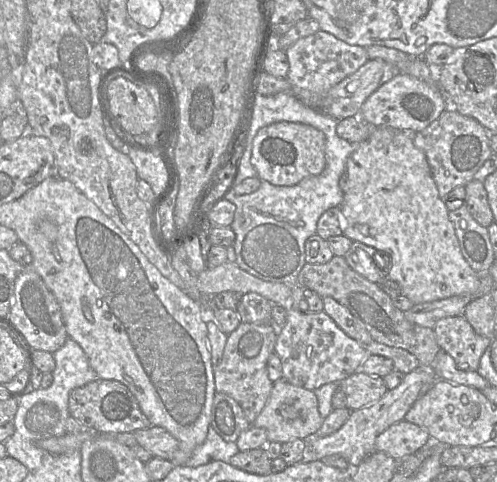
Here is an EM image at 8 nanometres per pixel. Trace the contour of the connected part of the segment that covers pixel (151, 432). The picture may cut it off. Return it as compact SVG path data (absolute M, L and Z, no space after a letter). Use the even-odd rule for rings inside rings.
M151 426L133 433L137 443L149 451L153 457L170 461L178 449L177 439L162 427Z

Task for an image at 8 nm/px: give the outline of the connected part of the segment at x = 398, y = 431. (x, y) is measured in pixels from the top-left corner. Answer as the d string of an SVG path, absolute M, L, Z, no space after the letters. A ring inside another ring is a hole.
M402 420L376 438L375 449L398 461L420 450L429 439L425 429Z

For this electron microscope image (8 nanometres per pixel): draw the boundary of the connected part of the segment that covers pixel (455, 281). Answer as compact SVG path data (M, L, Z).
M389 127L375 128L370 136L365 141L359 143L354 152L349 156L346 163L346 174L348 176L348 182L346 184L346 191L344 192L341 211L347 219L347 227L343 232L343 235L347 236L352 241L362 242L368 246L374 247L382 254L388 254L390 256L391 262L388 279L394 280L400 285L402 295L406 296L415 305L452 296L472 294L478 290L479 274L472 269L462 255L453 222L449 219L449 210L444 199L439 195L427 157L422 150L415 146L412 136L403 131L403 129Z

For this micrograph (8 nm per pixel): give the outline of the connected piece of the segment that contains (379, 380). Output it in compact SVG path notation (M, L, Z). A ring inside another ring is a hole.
M357 371L341 381L339 388L346 395L346 408L350 411L377 402L388 391L383 377L371 376L362 371Z

